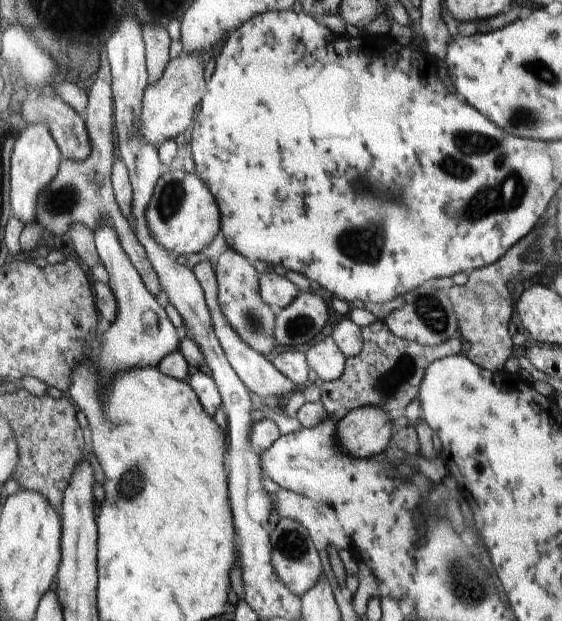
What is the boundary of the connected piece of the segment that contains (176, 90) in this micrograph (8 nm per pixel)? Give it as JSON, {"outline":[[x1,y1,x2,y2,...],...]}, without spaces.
{"outline":[[180,53,172,59,164,75,154,83,148,85,142,101,142,115,140,115,140,133,142,139,150,145,159,145,168,139,175,139,190,127,194,119,194,109,206,94,207,84,204,79,206,55,197,53]]}

